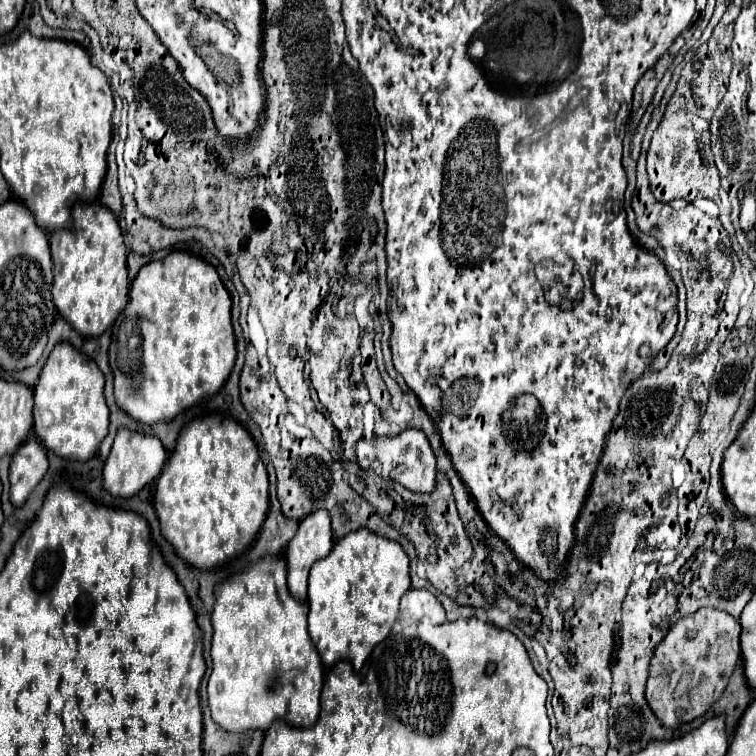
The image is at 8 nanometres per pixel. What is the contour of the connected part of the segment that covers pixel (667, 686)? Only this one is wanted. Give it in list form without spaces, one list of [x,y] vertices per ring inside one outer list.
[[[699,609],[669,629],[653,655],[645,689],[649,707],[665,727],[677,727],[701,717],[721,697],[741,657],[739,633],[739,621],[717,609]]]

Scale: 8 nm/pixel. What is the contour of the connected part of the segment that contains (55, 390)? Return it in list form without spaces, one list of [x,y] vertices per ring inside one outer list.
[[[57,343],[53,347],[53,351],[47,357],[45,367],[41,369],[39,381],[35,385],[35,435],[45,443],[45,447],[49,451],[53,451],[59,457],[65,459],[73,459],[73,461],[87,461],[97,453],[97,445],[101,439],[105,439],[107,427],[109,427],[109,409],[105,405],[105,397],[103,397],[103,387],[105,387],[105,379],[101,369],[89,359],[85,357],[81,351],[77,351],[71,343]]]

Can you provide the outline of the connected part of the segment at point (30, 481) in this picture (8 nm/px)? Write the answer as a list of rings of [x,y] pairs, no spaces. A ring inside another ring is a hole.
[[[29,437],[13,455],[9,467],[9,483],[11,483],[11,503],[21,507],[35,485],[47,473],[49,461],[35,437]]]

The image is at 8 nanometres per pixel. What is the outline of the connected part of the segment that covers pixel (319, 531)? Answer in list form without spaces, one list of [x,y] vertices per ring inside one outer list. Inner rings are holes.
[[[325,511],[311,513],[301,519],[295,537],[289,541],[285,551],[287,561],[287,585],[293,597],[299,601],[307,599],[307,577],[309,569],[317,559],[323,559],[333,549],[331,517]]]

